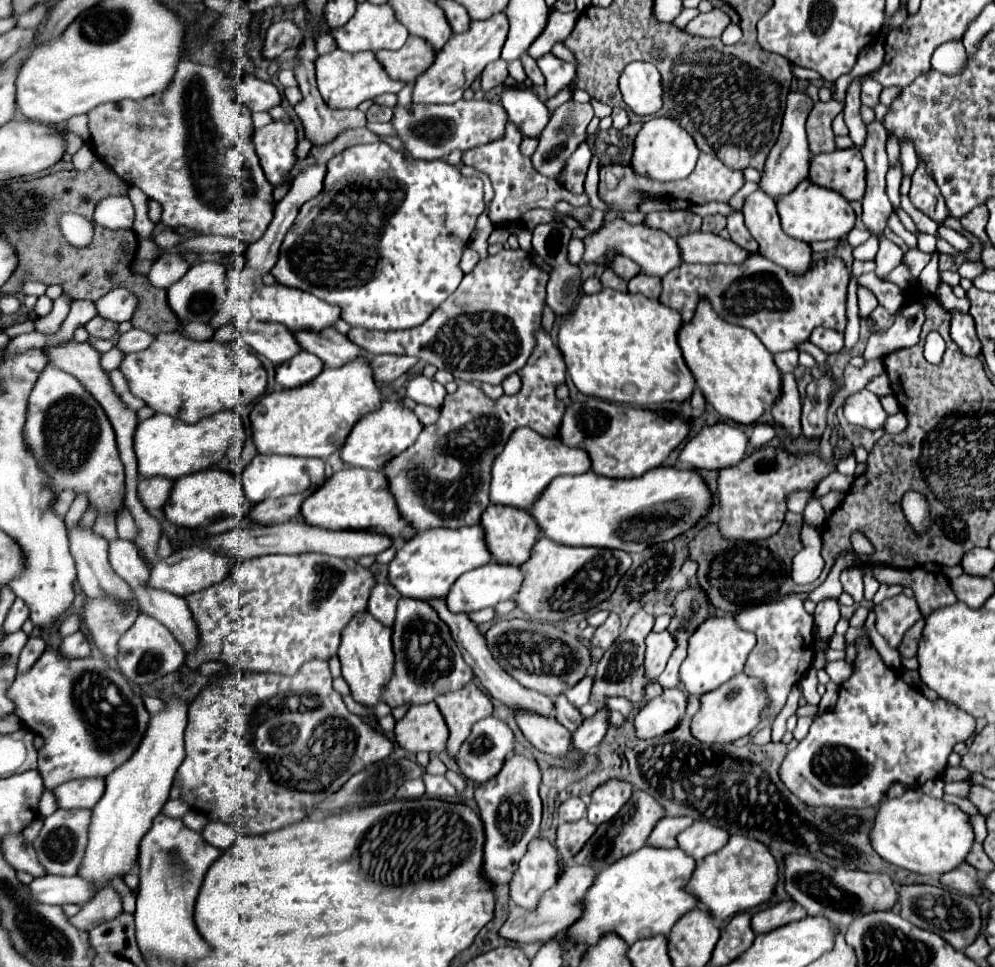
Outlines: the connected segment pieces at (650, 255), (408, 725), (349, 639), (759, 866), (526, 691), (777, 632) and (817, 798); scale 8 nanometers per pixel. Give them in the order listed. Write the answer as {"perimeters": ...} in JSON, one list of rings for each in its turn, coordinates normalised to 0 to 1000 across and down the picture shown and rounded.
{"perimeters":[[[[617,228],[613,232],[609,232],[601,242],[587,246],[587,254],[589,254],[587,271],[601,271],[611,261],[611,256],[617,256],[619,261],[623,261],[625,265],[631,265],[635,269],[639,269],[643,265],[643,269],[639,269],[639,273],[643,273],[645,281],[651,285],[661,285],[661,287],[669,285],[675,277],[683,275],[683,271],[685,271],[683,254],[679,252],[677,246],[673,246],[665,238],[657,238],[647,232],[631,232],[627,228]]],[[[436,726],[414,730],[396,751],[398,767],[412,778],[444,778],[450,765],[446,740]]],[[[370,631],[362,633],[362,637],[354,639],[354,645],[346,649],[344,654],[344,664],[340,670],[340,678],[344,685],[344,699],[348,701],[356,724],[364,726],[366,730],[376,730],[382,726],[382,716],[386,707],[394,699],[394,664],[392,664],[392,649],[378,641]]],[[[738,862],[734,865],[728,877],[710,885],[706,891],[699,893],[697,904],[687,916],[687,920],[699,927],[702,933],[710,937],[710,941],[716,945],[720,956],[726,956],[736,947],[740,947],[742,943],[752,943],[768,935],[778,922],[780,900],[782,893],[768,873],[752,865]]],[[[434,620],[434,627],[438,629],[438,633],[442,635],[442,639],[452,647],[454,651],[454,658],[468,683],[468,687],[476,693],[478,701],[482,703],[482,707],[492,716],[494,722],[503,724],[505,728],[509,728],[511,732],[519,734],[519,732],[531,732],[531,736],[543,736],[543,740],[557,740],[557,732],[555,732],[555,722],[539,716],[539,714],[533,714],[533,711],[527,711],[523,709],[519,703],[515,703],[515,699],[511,699],[501,687],[498,683],[494,683],[494,676],[490,674],[490,666],[486,666],[486,658],[482,656],[480,647],[468,637],[468,635],[454,635],[450,633],[446,620]]],[[[796,614],[782,623],[750,629],[740,635],[740,645],[750,654],[760,656],[760,668],[750,683],[748,697],[768,703],[772,718],[772,732],[766,743],[780,743],[790,728],[798,709],[802,709],[818,683],[818,639],[808,631],[806,616]]],[[[862,662],[862,680],[858,683],[856,699],[844,709],[844,722],[838,734],[822,740],[814,751],[812,761],[802,769],[798,778],[792,778],[784,792],[784,805],[796,821],[814,834],[836,836],[868,836],[886,829],[896,809],[923,815],[935,805],[943,805],[953,788],[959,769],[969,767],[981,755],[981,745],[973,736],[965,736],[961,728],[953,728],[949,722],[935,724],[921,709],[911,707],[901,693],[892,691],[880,672],[874,670],[874,662]]]]}

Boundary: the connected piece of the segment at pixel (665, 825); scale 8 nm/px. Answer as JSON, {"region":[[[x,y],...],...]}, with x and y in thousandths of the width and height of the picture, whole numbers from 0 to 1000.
{"region":[[[691,844],[685,846],[663,846],[659,856],[651,865],[651,873],[659,877],[679,877],[679,862],[691,856],[697,848]]]}

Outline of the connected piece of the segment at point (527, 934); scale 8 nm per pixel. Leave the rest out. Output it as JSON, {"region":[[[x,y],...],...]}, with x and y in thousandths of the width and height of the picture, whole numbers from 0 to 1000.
{"region":[[[571,891],[565,900],[563,910],[545,927],[541,939],[537,943],[529,943],[521,937],[515,937],[511,951],[505,956],[501,968],[519,976],[537,976],[537,974],[551,974],[555,968],[565,966],[571,956],[575,956],[583,947],[583,931],[587,922],[595,916],[599,902],[591,896],[579,896],[577,891]]]}

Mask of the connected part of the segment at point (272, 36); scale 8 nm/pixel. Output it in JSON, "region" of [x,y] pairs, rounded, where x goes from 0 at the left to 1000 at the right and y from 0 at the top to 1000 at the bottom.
{"region":[[[277,23],[269,29],[263,56],[269,62],[277,62],[289,50],[297,50],[304,43],[304,31],[293,23]]]}

